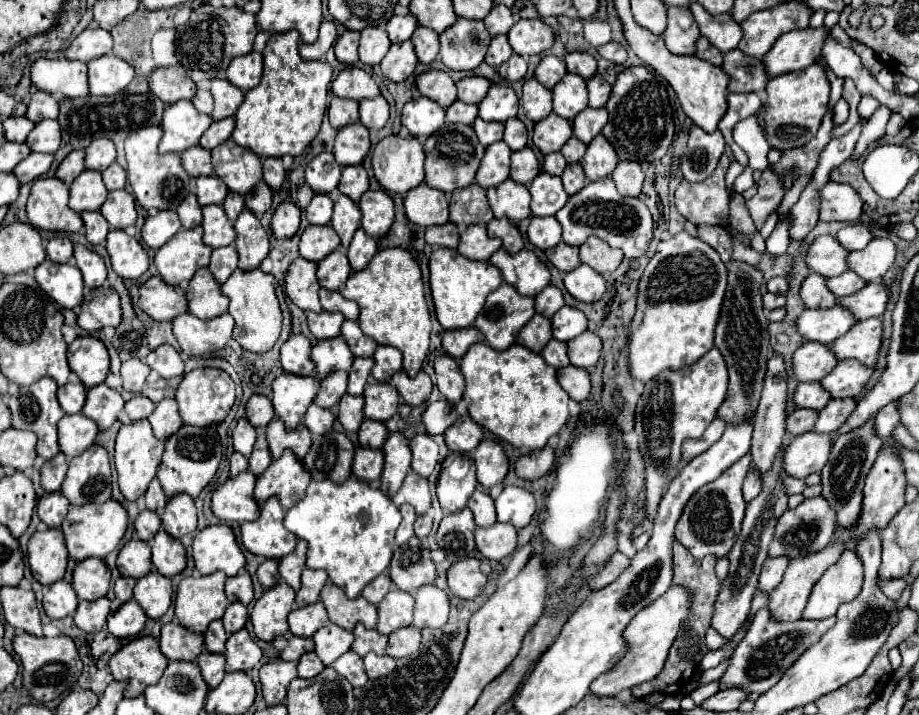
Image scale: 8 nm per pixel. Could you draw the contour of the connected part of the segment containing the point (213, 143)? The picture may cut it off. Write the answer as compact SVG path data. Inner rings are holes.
M222 118L222 120L214 120L210 124L210 128L204 132L202 140L200 140L200 146L206 148L206 150L212 150L216 148L218 144L222 144L224 140L230 138L230 134L234 132L234 118Z

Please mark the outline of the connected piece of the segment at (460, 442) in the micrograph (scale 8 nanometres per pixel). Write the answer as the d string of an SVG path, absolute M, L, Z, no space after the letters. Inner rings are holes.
M460 416L446 432L446 444L452 452L472 452L484 438L484 430L470 420L470 416Z

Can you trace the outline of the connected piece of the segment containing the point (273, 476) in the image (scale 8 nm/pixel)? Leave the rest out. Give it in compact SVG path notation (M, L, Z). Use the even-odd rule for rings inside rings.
M286 450L270 464L270 468L266 468L262 476L258 476L254 498L258 504L264 504L270 496L278 496L282 508L288 512L298 500L306 496L308 482L310 474L304 470L300 460L290 450Z

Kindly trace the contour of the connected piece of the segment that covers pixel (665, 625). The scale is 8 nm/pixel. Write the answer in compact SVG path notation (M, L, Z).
M672 586L666 594L662 594L658 600L654 600L650 606L642 608L642 612L638 612L630 624L626 626L626 630L622 632L624 638L628 640L628 652L626 656L616 664L616 668L610 668L608 672L604 672L602 676L598 676L594 680L594 684L590 684L590 692L594 696L618 696L622 690L628 690L636 684L648 682L654 676L658 676L658 672L664 666L664 660L668 656L668 650L678 634L680 624L688 618L690 614L690 602L688 602L688 590L682 586Z

